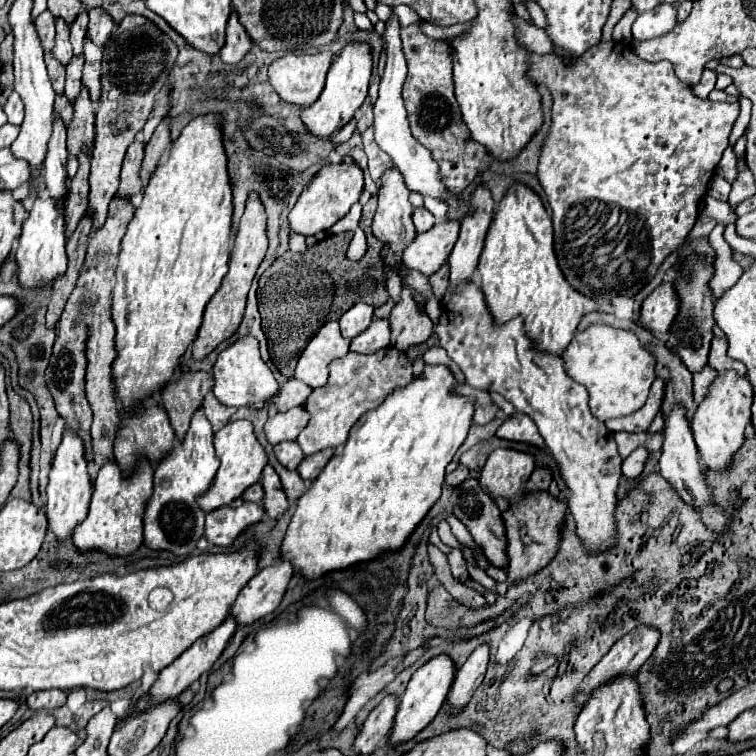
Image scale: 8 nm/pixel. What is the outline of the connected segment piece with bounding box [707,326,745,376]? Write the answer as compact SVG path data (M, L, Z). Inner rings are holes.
M715 326L713 330L713 342L711 342L707 364L715 368L719 374L723 374L723 370L735 370L739 376L745 374L745 366L739 360L733 360L727 356L727 336L723 334L723 330L719 330L719 326Z

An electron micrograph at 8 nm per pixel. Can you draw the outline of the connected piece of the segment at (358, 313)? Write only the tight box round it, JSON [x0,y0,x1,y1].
[339,302,375,338]

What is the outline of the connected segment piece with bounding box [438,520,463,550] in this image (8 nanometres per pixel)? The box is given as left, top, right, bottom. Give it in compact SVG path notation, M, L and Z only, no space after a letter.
M443 520L441 524L438 524L438 534L443 544L447 544L447 546L451 546L451 548L459 548L459 550L463 550L463 546L461 546L459 540L453 536L453 532L451 532L451 528L449 528L449 524L447 524L445 520Z

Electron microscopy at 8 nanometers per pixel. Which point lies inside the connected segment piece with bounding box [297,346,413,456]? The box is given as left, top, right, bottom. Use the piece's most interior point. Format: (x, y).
(357, 383)

